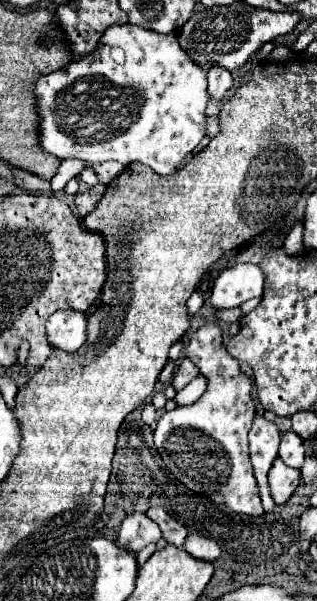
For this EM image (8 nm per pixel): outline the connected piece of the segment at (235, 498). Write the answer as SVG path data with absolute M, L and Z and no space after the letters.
M205 322L191 336L185 354L199 368L199 372L207 378L207 390L195 404L177 406L175 410L165 412L159 418L157 428L153 432L155 446L157 446L165 466L169 468L169 472L179 482L183 482L189 490L193 490L197 494L213 494L211 498L214 503L223 503L233 512L241 512L241 514L249 514L249 516L261 516L263 506L261 506L257 482L253 476L253 466L249 460L249 442L247 442L247 434L249 434L249 428L251 428L253 418L255 418L255 402L251 396L253 384L241 372L239 362L233 356L229 356L229 352L225 350L223 338L221 338L221 328L217 322Z

